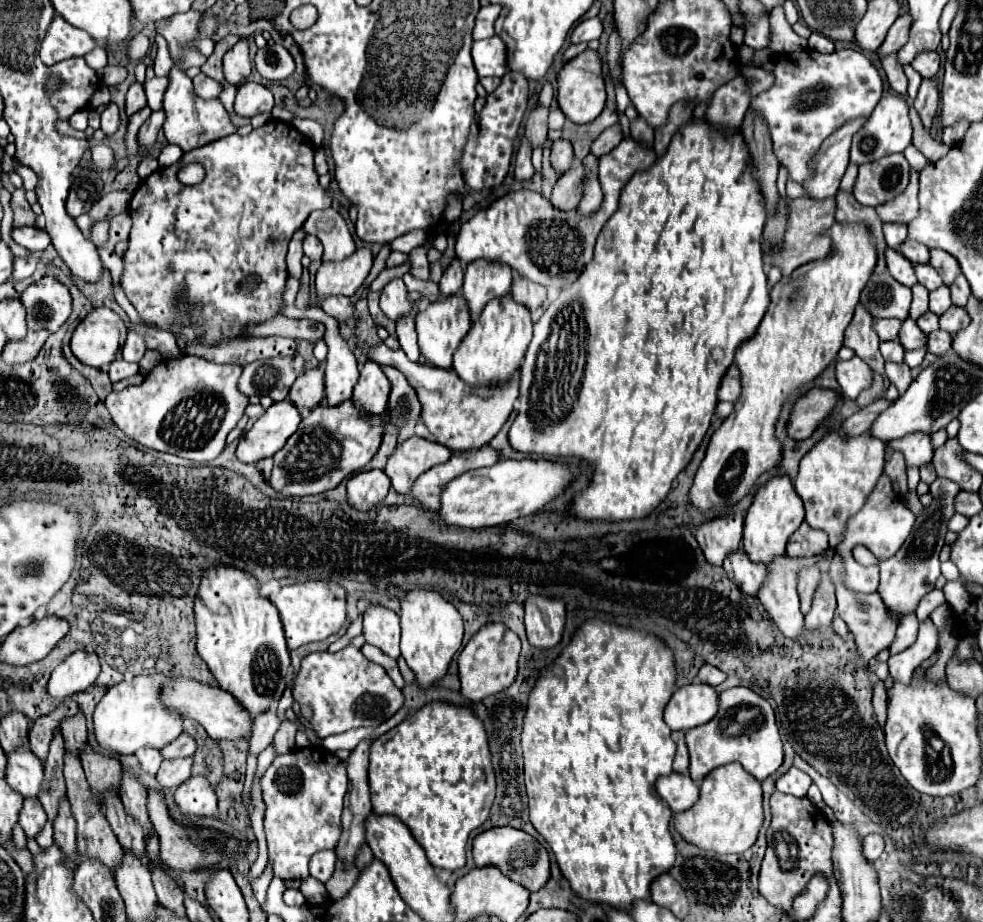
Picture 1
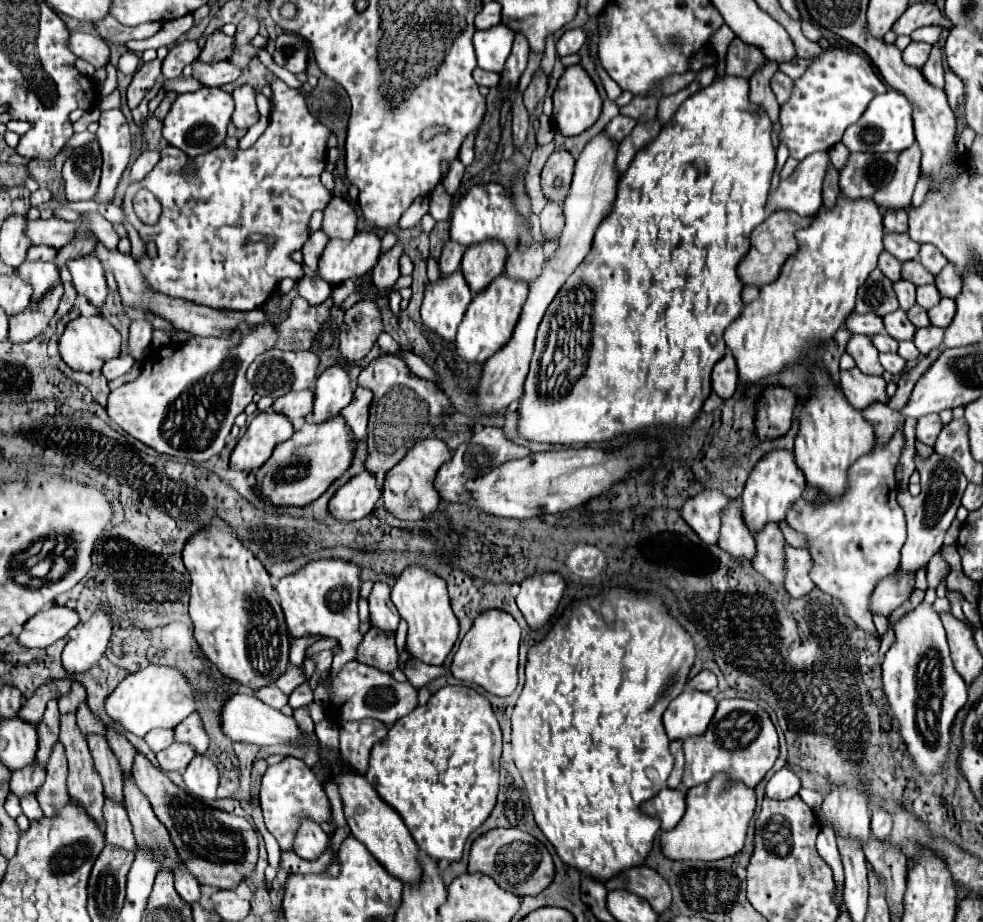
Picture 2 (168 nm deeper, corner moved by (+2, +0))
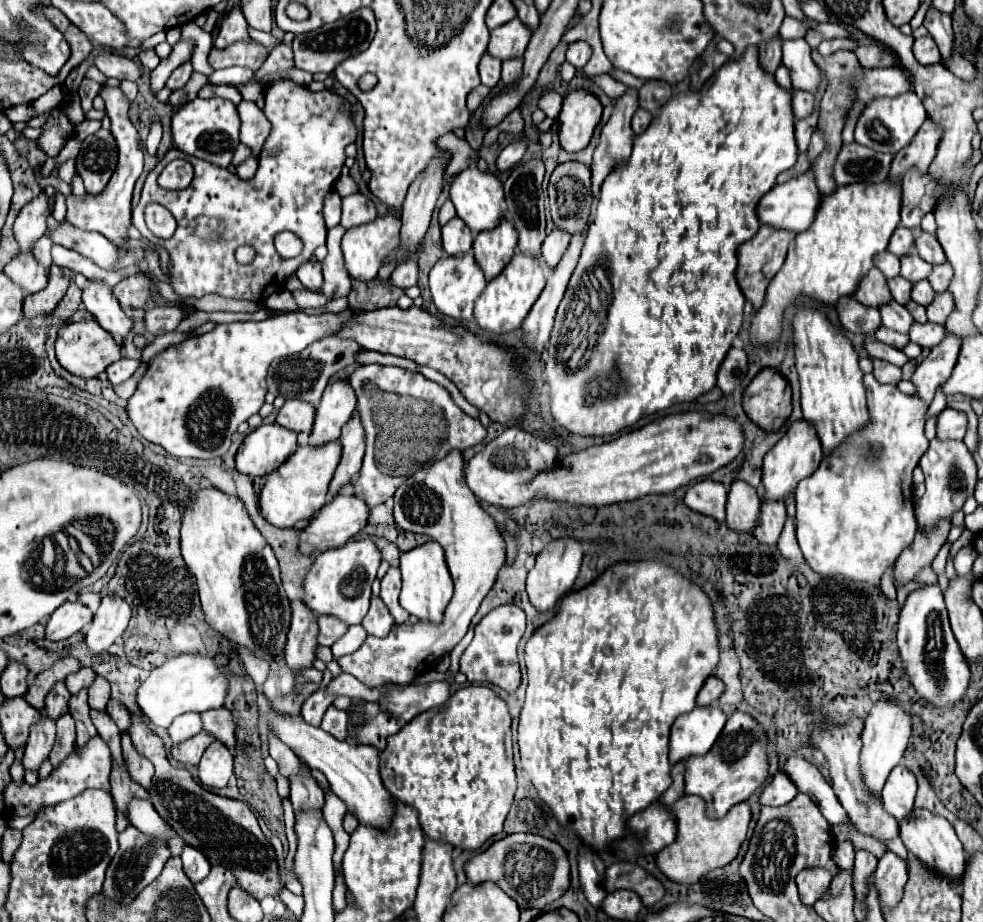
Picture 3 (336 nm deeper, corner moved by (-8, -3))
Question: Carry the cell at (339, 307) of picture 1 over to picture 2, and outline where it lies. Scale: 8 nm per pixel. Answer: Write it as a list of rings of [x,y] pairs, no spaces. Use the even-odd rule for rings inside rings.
[[[303,275],[299,281],[297,281],[297,291],[303,299],[307,299],[309,303],[313,305],[319,305],[323,303],[327,297],[331,297],[331,285],[325,283],[319,275],[315,277],[307,277]]]

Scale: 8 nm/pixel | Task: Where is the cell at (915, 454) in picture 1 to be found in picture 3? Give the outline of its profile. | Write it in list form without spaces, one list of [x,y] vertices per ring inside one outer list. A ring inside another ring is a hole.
[[[945,408],[937,416],[937,438],[939,440],[963,440],[967,430],[967,416],[959,410]]]

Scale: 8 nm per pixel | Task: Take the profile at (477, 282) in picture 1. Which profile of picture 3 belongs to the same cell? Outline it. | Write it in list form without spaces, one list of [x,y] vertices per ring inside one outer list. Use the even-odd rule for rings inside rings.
[[[507,218],[499,222],[491,234],[477,234],[473,242],[473,252],[479,268],[483,270],[487,282],[503,272],[503,268],[511,262],[517,248],[515,226]]]

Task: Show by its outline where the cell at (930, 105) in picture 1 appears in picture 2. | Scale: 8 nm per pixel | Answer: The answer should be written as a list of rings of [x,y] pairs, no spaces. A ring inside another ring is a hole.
[[[939,43],[933,45],[931,49],[931,57],[925,63],[925,67],[921,69],[923,75],[929,79],[929,83],[933,83],[935,87],[943,87],[943,49]]]

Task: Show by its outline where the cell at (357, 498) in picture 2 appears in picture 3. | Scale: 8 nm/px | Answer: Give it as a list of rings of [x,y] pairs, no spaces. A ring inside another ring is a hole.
[[[335,496],[329,504],[323,506],[323,510],[319,510],[319,514],[309,522],[309,526],[301,532],[299,540],[301,540],[301,552],[311,554],[311,552],[323,552],[333,548],[339,548],[341,544],[345,544],[351,536],[355,536],[359,530],[365,528],[369,518],[369,508],[367,502],[359,496]]]

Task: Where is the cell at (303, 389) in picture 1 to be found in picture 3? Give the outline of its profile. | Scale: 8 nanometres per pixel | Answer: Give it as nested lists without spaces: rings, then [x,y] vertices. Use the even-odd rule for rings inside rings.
[[[287,400],[279,410],[275,422],[295,432],[311,430],[315,422],[315,406],[303,400]]]

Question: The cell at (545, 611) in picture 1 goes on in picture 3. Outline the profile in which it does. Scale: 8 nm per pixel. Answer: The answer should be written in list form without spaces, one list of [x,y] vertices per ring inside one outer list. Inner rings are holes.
[[[567,538],[567,542],[551,542],[535,558],[535,566],[529,570],[529,576],[527,576],[527,596],[537,612],[553,610],[555,604],[571,590],[571,586],[575,584],[575,578],[579,574],[581,558],[583,558],[583,548],[573,538]]]

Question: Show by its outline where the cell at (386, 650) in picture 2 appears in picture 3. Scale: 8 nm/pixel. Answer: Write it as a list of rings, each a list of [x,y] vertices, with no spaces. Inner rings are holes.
[[[451,450],[447,458],[435,460],[409,476],[393,496],[397,526],[409,532],[427,534],[443,546],[455,594],[445,610],[445,620],[439,626],[431,626],[431,622],[393,626],[387,638],[367,636],[359,650],[337,660],[343,672],[353,674],[369,688],[377,688],[387,682],[409,684],[415,676],[433,670],[437,658],[443,652],[451,652],[451,648],[467,634],[471,618],[477,614],[481,600],[495,584],[497,572],[503,566],[505,542],[491,516],[479,506],[479,500],[471,490],[467,490],[463,468],[465,462],[461,452]]]

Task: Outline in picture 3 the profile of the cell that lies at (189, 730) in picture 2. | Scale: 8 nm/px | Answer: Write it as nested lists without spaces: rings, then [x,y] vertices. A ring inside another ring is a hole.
[[[219,708],[219,710],[207,710],[201,714],[203,730],[209,732],[215,740],[223,742],[227,748],[235,748],[235,724],[231,720],[229,710]]]

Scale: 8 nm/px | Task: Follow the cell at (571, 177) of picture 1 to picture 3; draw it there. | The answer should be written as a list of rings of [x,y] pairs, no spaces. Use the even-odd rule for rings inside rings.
[[[557,226],[547,234],[547,238],[543,242],[543,258],[549,264],[549,268],[555,268],[555,264],[559,262],[559,258],[563,256],[563,252],[569,246],[569,240],[571,240],[571,234]]]

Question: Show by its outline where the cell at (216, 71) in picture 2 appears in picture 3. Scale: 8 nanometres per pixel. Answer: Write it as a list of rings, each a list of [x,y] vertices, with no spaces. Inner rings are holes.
[[[235,42],[227,50],[211,50],[209,64],[213,70],[229,68],[229,66],[243,66],[249,70],[259,70],[261,64],[267,60],[267,50],[259,42]]]

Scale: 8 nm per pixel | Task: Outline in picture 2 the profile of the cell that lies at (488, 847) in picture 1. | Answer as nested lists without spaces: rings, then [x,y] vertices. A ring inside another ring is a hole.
[[[491,829],[479,839],[475,839],[475,843],[471,845],[467,871],[489,875],[501,889],[525,897],[525,895],[539,895],[543,889],[551,885],[555,865],[547,847],[533,835],[523,833],[519,829]]]

